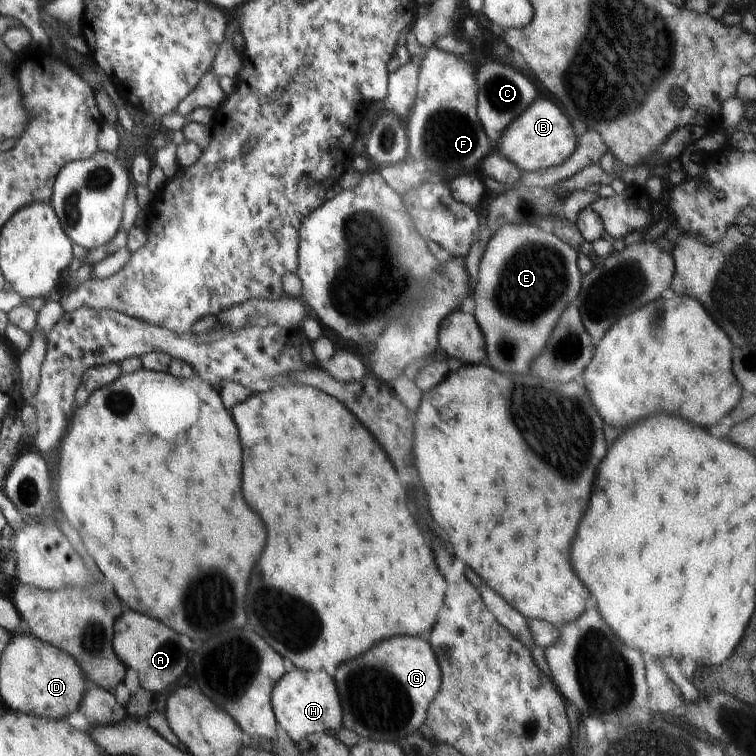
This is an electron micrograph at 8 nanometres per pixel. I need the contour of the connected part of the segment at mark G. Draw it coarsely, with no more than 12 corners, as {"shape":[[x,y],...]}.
{"shape":[[388,638],[334,677],[342,724],[393,742],[440,690],[434,649]]}

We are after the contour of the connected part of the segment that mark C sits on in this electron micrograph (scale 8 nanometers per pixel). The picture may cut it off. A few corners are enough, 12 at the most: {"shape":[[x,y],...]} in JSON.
{"shape":[[496,60],[476,69],[476,114],[490,138],[536,100],[524,75]]}

